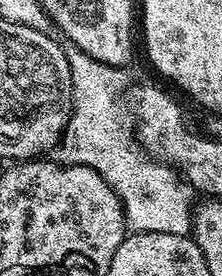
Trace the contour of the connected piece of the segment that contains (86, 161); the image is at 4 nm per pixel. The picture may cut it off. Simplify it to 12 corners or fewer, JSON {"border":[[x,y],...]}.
{"border":[[68,50],[54,158],[97,169],[132,232],[190,236],[196,192],[143,150],[124,72]]}

